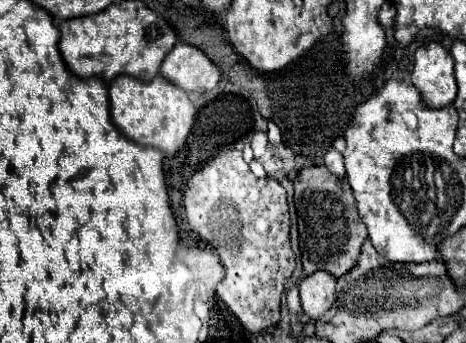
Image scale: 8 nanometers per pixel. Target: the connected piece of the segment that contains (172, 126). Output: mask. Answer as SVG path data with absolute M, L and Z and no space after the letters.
M117 76L109 86L109 100L111 118L121 134L137 144L159 148L167 156L173 156L185 144L195 124L197 108L189 100L187 92L163 76L157 76L149 82L137 80L133 76Z

